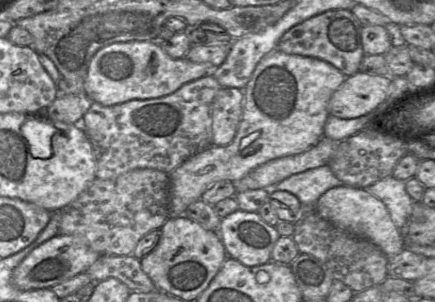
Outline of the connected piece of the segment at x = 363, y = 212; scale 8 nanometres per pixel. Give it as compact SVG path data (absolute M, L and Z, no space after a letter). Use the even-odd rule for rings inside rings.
M338 186L326 191L316 202L318 213L337 227L377 245L390 259L405 248L401 230L394 224L385 204L363 188Z

